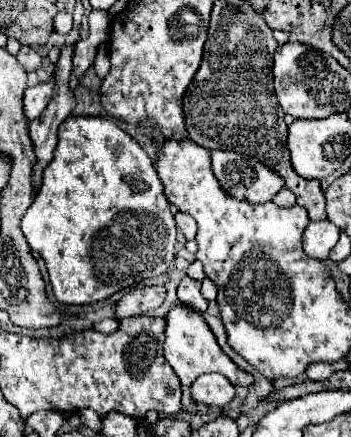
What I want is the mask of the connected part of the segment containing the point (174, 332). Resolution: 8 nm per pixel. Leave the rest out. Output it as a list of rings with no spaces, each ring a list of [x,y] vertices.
[[[175,306],[169,310],[169,314],[165,316],[167,320],[167,330],[165,330],[165,358],[171,364],[171,368],[175,370],[175,374],[179,376],[181,384],[191,386],[193,380],[201,374],[207,372],[219,372],[223,374],[233,386],[251,386],[253,384],[253,376],[245,370],[241,370],[217,344],[215,334],[211,332],[209,324],[203,320],[203,316],[199,312],[195,312],[193,308],[187,306]]]

